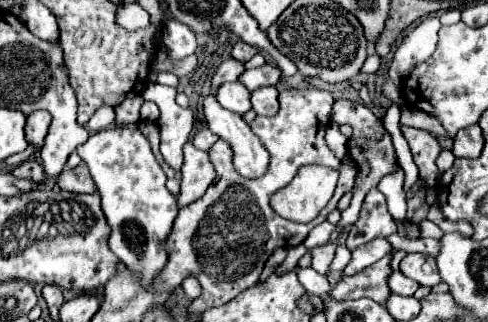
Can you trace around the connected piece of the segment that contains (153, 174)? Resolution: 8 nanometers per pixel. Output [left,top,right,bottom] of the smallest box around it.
[76,125,178,287]

